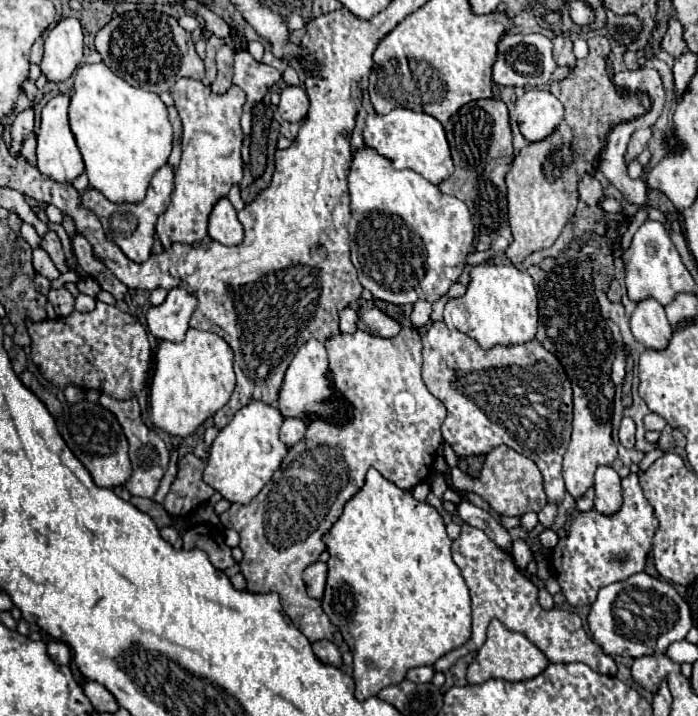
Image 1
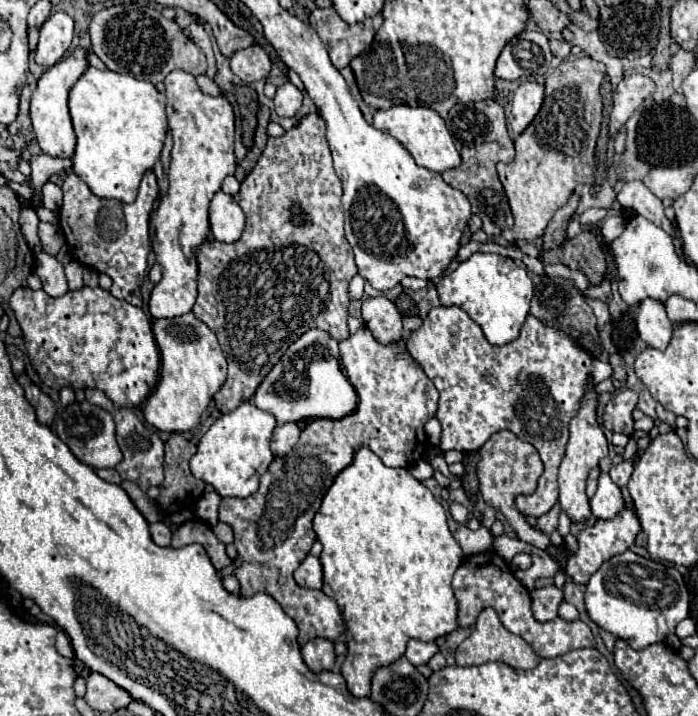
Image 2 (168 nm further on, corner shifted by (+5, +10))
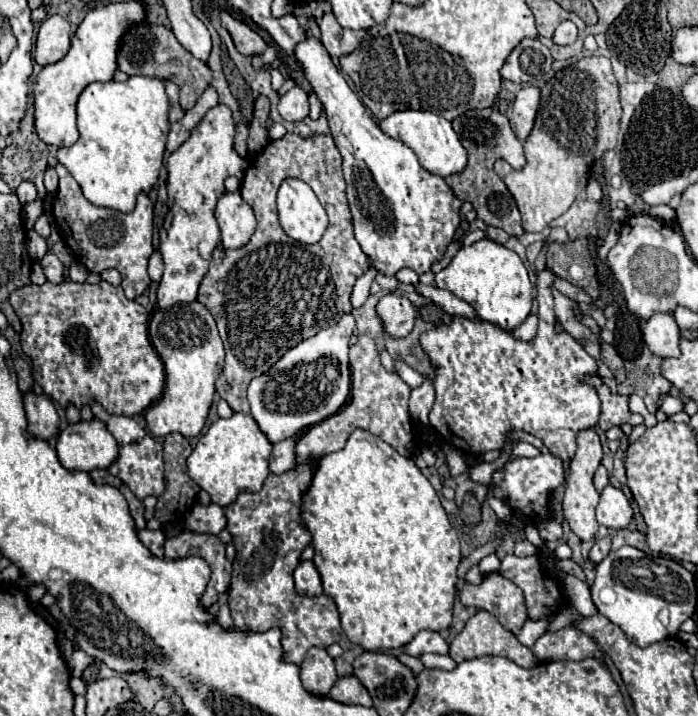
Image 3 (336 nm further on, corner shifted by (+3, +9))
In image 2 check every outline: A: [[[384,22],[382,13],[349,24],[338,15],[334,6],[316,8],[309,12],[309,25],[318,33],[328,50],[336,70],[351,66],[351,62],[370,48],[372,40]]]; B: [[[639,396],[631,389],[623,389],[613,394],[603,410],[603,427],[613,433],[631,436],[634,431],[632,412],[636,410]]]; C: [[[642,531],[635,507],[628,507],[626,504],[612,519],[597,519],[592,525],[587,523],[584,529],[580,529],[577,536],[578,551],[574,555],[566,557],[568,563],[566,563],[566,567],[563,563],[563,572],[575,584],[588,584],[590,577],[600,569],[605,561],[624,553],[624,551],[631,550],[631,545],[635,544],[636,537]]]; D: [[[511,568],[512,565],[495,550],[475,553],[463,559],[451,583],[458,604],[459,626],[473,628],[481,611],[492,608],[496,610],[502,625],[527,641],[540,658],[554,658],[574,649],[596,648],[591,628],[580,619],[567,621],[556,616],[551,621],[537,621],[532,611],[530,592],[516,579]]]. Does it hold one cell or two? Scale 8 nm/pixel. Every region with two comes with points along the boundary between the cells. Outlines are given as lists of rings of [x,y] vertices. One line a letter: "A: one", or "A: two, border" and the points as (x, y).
A: one
B: one
C: one
D: one

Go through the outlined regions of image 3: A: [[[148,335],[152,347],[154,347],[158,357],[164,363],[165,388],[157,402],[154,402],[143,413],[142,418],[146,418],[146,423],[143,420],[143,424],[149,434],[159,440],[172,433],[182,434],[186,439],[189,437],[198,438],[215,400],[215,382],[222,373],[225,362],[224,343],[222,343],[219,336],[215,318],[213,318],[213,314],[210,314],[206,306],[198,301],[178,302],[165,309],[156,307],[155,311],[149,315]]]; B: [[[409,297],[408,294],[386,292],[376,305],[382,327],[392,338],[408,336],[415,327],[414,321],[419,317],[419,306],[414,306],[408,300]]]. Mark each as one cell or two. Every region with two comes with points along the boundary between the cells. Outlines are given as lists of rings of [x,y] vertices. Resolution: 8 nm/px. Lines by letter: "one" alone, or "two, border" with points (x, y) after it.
A: one
B: one

